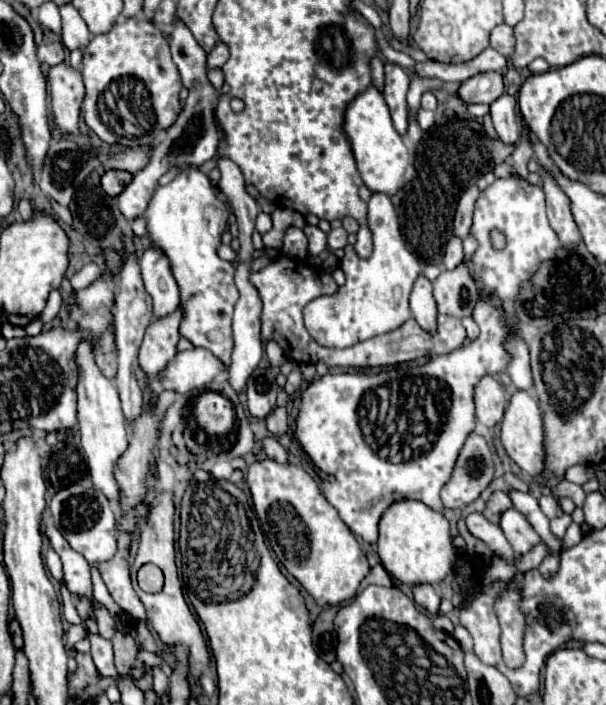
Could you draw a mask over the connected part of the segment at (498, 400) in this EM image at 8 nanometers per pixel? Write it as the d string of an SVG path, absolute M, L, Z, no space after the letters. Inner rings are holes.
M485 375L479 379L479 383L475 385L473 401L475 401L475 417L485 427L495 427L503 419L507 399L501 383L495 377Z

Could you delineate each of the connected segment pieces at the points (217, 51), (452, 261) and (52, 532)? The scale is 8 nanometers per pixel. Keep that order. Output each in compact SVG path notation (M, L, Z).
M219 43L219 45L209 53L209 59L207 59L209 69L213 69L213 67L223 67L227 59L229 59L229 47L227 47L225 43Z
M451 237L445 245L445 255L443 255L443 265L445 269L455 269L457 265L461 265L465 261L465 253L463 253L463 245L459 237Z
M47 527L43 535L49 539L53 551L61 557L63 561L63 571L65 571L65 583L67 589L73 595L93 595L93 583L91 583L91 569L85 557L81 557L77 551L71 549L71 545L63 539L63 535L55 527Z

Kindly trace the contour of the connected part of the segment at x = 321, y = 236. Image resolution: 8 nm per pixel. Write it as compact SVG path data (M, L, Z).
M305 225L305 227L303 227L303 233L305 233L307 239L309 239L311 255L319 255L321 251L325 251L325 247L327 247L327 235L325 235L319 227Z

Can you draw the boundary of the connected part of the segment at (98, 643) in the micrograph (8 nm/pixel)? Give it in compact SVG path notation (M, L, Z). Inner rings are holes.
M89 637L93 663L104 677L116 677L118 672L113 665L113 645L103 637Z

